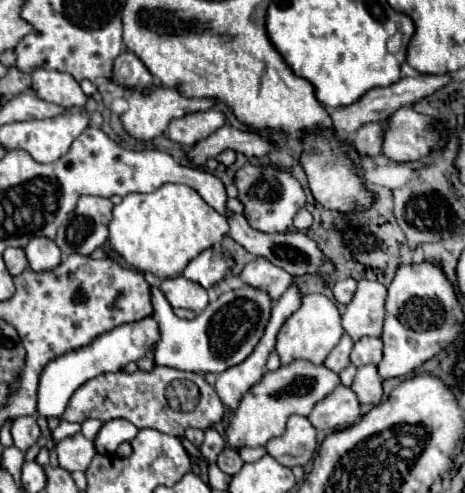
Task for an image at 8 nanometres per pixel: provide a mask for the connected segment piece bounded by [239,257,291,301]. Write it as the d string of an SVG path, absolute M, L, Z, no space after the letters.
M263 257L247 263L239 277L241 277L243 285L267 291L271 301L277 301L291 285L291 275L285 273L283 269L275 267L271 261L263 259Z

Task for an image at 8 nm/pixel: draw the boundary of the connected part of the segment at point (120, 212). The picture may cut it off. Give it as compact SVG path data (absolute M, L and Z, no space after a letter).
M167 183L161 185L153 193L129 193L123 197L119 205L113 207L113 219L109 223L109 243L111 247L137 271L151 271L157 277L175 277L181 275L185 265L195 259L201 251L213 247L215 243L221 243L223 237L229 233L229 221L227 217L219 215L215 209L211 209L195 189L187 185L175 185Z

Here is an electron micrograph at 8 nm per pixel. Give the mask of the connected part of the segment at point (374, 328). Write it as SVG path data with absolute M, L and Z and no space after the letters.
M361 279L353 301L347 305L343 315L343 329L353 341L369 335L381 337L385 321L385 299L387 287L379 281Z

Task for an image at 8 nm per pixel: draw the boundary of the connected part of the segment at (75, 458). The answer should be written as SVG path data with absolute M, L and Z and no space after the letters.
M77 433L57 443L57 455L59 455L59 465L69 473L87 471L91 459L95 457L95 447L93 447L93 441Z

